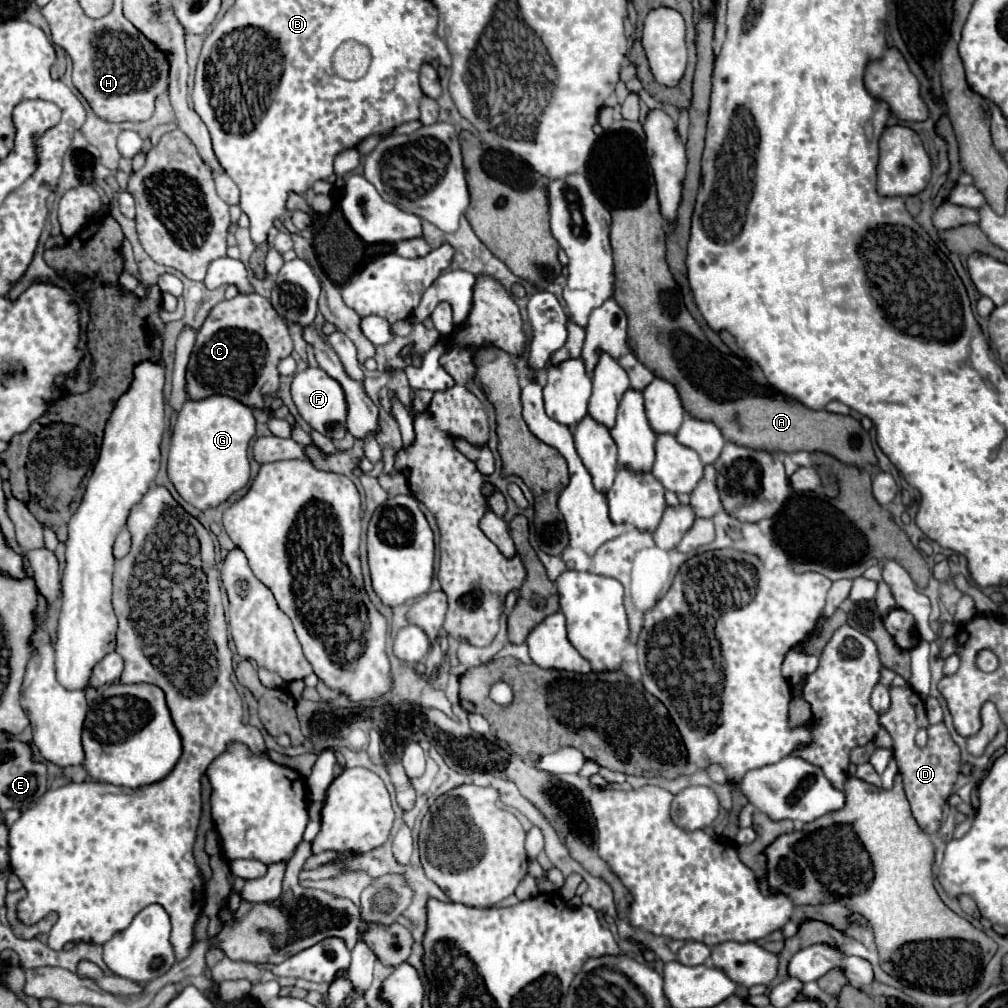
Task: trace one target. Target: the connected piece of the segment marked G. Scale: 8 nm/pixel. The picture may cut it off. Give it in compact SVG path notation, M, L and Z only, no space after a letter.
M208 396L208 400L186 400L176 418L170 454L168 478L178 494L198 510L222 504L236 490L242 490L250 480L248 444L256 434L252 408L232 400L230 396Z

